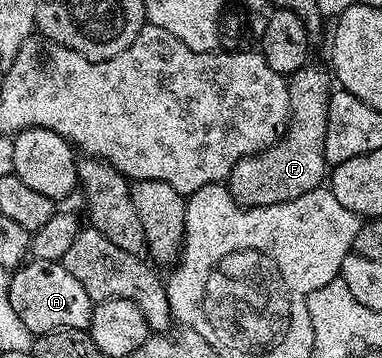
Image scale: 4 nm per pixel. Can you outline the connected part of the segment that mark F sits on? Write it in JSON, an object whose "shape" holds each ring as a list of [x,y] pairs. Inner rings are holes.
{"shape":[[[309,62],[287,77],[290,115],[284,135],[263,152],[255,152],[239,160],[228,175],[226,183],[229,194],[246,208],[290,202],[294,198],[302,198],[302,194],[310,194],[310,190],[325,183],[330,168],[324,160],[326,118],[328,99],[332,96],[334,84],[329,73],[315,68],[314,64]]]}

